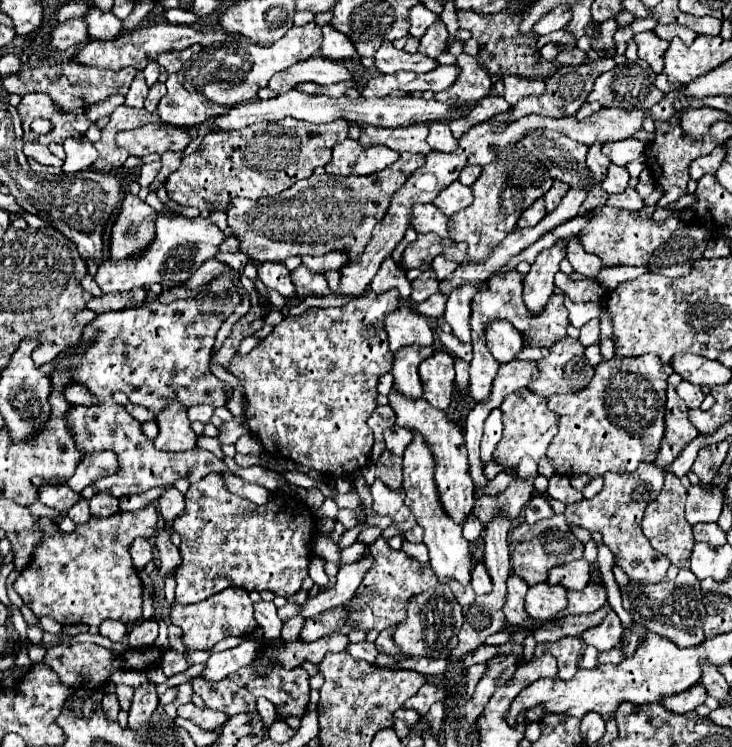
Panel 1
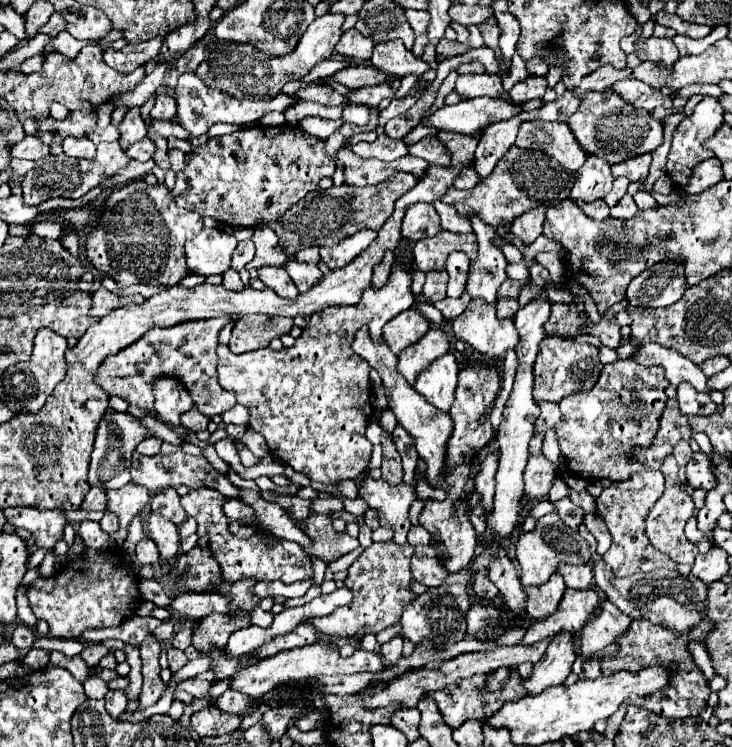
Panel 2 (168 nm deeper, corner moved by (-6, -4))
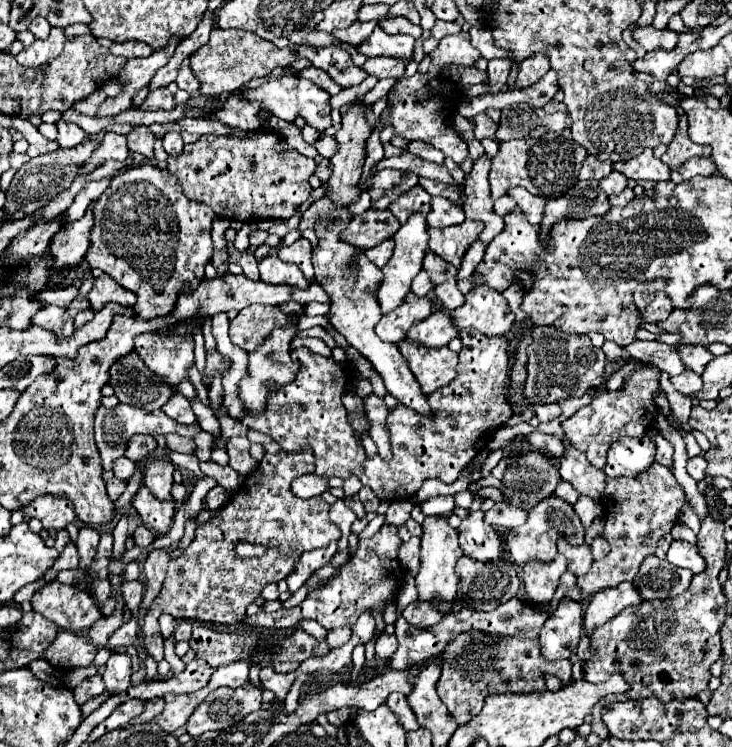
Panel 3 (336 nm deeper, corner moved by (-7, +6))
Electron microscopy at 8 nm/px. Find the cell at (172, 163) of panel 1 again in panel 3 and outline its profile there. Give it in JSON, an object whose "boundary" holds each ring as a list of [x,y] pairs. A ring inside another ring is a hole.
{"boundary":[[[170,130],[170,132],[166,132],[166,134],[162,136],[162,140],[164,140],[164,150],[166,150],[170,156],[178,156],[178,154],[182,152],[182,146],[184,146],[184,142],[182,142],[182,136],[180,136],[180,132],[174,132],[174,130]]]}

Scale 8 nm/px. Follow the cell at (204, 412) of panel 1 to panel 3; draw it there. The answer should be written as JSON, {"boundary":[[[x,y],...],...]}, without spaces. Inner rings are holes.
{"boundary":[[[174,394],[166,406],[162,406],[162,412],[170,418],[174,418],[178,424],[194,424],[196,416],[190,408],[190,402],[182,394]]]}

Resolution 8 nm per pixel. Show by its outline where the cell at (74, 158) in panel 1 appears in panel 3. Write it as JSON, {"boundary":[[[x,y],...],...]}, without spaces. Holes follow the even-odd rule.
{"boundary":[[[62,118],[56,122],[56,128],[58,128],[58,144],[62,148],[74,148],[76,144],[84,142],[84,138],[88,136],[80,126],[72,124],[72,122],[64,122]]]}

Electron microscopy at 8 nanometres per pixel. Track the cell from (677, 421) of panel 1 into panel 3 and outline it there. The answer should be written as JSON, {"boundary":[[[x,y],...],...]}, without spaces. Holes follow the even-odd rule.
{"boundary":[[[622,438],[610,446],[604,472],[610,478],[636,476],[654,462],[654,442],[642,438]]]}

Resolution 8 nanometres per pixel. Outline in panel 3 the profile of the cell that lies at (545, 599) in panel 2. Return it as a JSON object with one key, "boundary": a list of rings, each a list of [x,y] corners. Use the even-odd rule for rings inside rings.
{"boundary":[[[558,554],[550,562],[528,560],[522,566],[522,582],[530,600],[534,600],[536,604],[550,602],[562,572],[566,572],[566,558],[562,554]]]}

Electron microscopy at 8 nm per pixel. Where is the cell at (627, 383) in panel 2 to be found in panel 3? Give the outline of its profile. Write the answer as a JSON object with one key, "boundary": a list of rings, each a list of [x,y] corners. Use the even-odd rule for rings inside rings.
{"boundary":[[[640,368],[632,372],[632,378],[626,382],[624,390],[614,392],[598,392],[594,400],[580,408],[572,418],[562,422],[562,430],[570,444],[586,454],[588,462],[596,468],[604,468],[606,464],[606,452],[614,440],[618,440],[618,434],[624,436],[642,436],[646,428],[654,422],[656,416],[656,388],[658,388],[658,368]],[[654,414],[654,416],[652,416]]]}

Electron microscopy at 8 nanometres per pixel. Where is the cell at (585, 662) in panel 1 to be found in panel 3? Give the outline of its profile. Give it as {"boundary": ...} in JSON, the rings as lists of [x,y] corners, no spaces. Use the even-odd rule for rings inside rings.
{"boundary":[[[462,632],[456,634],[442,652],[442,676],[438,680],[438,696],[448,706],[450,716],[462,726],[482,710],[488,694],[528,694],[544,692],[544,676],[554,674],[564,684],[572,678],[572,664],[568,660],[548,662],[540,654],[538,640],[522,640],[514,636],[488,634],[488,632]]]}

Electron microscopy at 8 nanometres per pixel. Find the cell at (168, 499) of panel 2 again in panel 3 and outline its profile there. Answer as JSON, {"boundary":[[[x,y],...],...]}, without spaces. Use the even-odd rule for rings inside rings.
{"boundary":[[[150,458],[144,466],[144,486],[160,500],[172,500],[172,472],[174,464],[164,458]]]}

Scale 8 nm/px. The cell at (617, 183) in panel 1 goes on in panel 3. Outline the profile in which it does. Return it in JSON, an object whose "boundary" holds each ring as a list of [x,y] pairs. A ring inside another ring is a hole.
{"boundary":[[[612,172],[610,176],[606,176],[606,178],[602,178],[600,180],[600,188],[610,196],[610,194],[620,194],[624,188],[626,188],[626,184],[628,184],[628,178],[626,176],[622,176],[620,172]]]}

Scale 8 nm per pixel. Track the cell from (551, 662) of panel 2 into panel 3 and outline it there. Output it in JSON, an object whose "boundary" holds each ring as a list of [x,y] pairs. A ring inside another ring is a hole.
{"boundary":[[[562,598],[554,614],[542,626],[542,656],[546,656],[546,660],[570,658],[582,638],[582,628],[582,604],[572,598]]]}

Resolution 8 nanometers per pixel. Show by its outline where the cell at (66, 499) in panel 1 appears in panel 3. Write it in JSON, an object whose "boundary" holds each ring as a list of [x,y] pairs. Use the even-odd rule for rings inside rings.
{"boundary":[[[106,470],[106,472],[104,472],[104,482],[106,482],[106,488],[108,488],[110,500],[118,500],[120,494],[126,490],[126,480],[116,478],[112,470]]]}

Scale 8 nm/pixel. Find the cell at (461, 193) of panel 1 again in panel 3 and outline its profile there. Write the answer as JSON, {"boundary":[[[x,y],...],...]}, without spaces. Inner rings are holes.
{"boundary":[[[432,198],[430,200],[430,214],[428,218],[428,226],[430,228],[448,228],[448,226],[456,226],[464,222],[464,210],[458,208],[454,202],[446,200],[446,198]]]}

